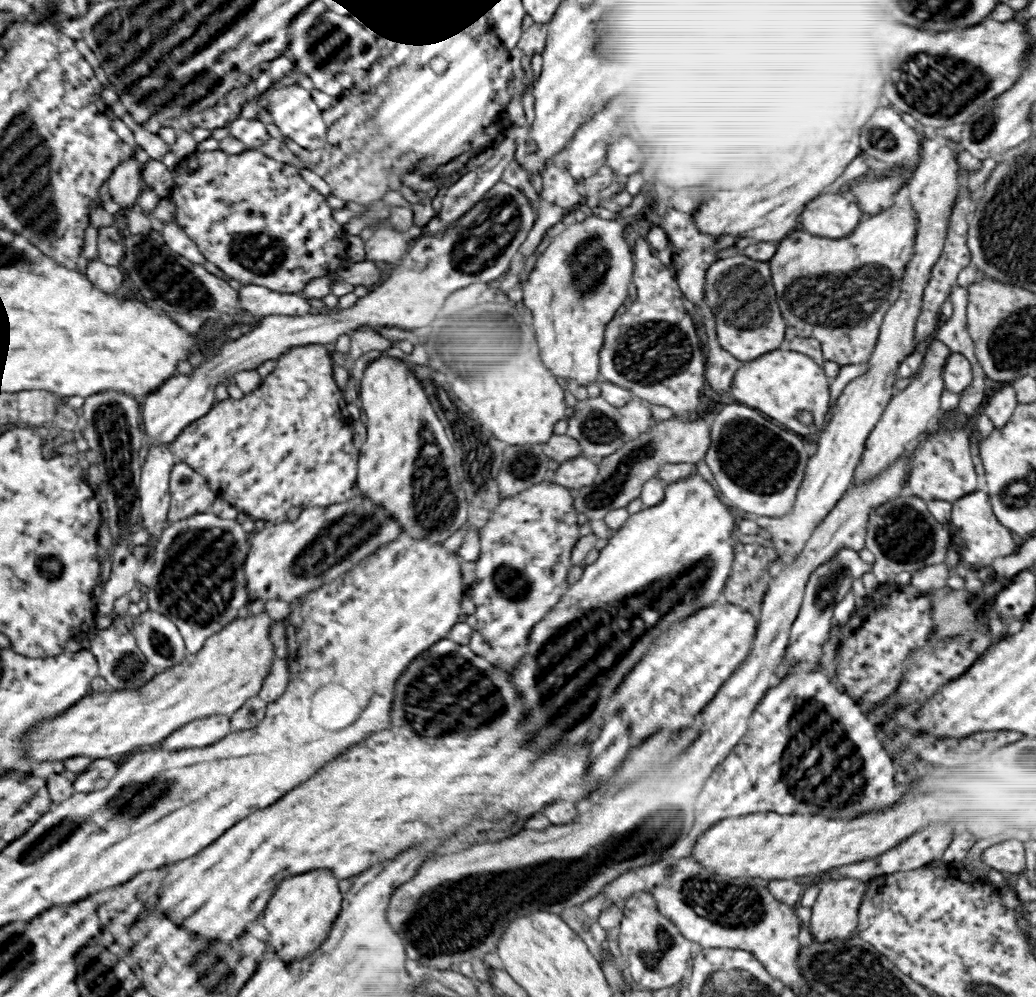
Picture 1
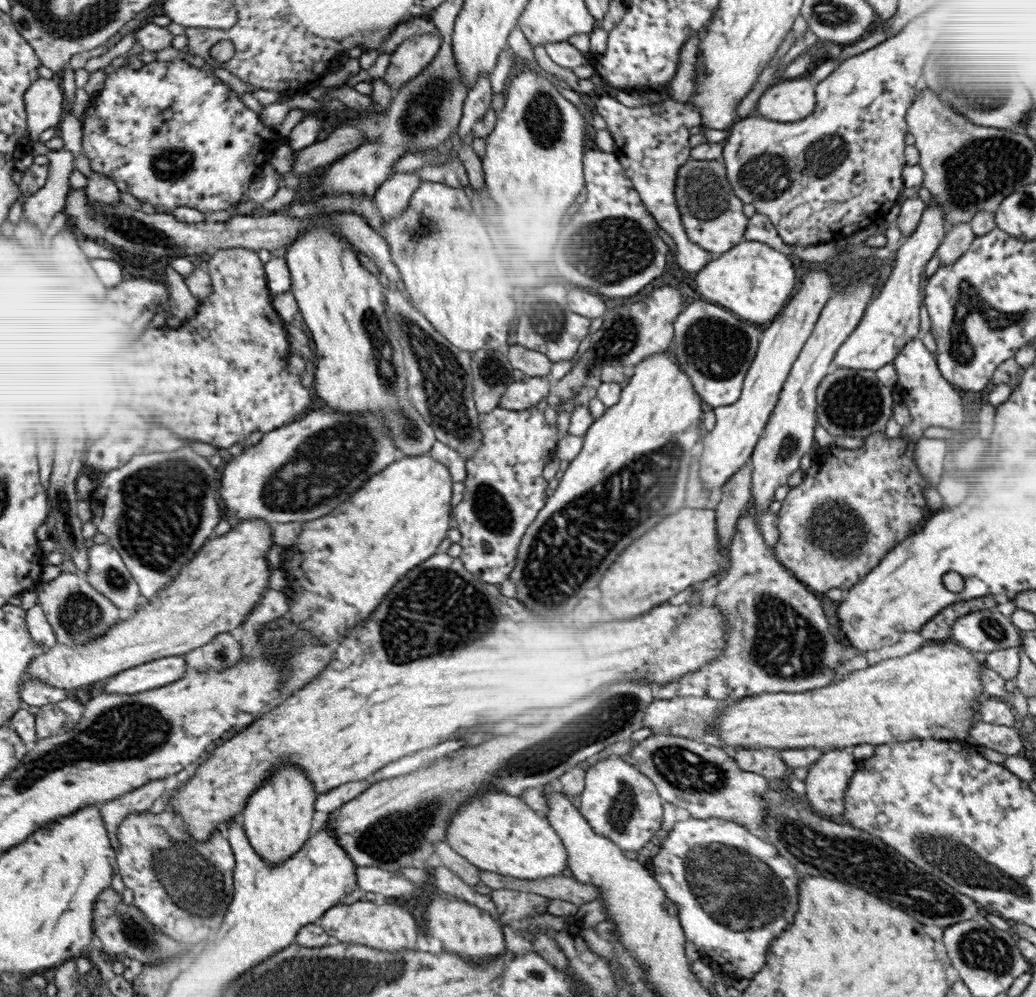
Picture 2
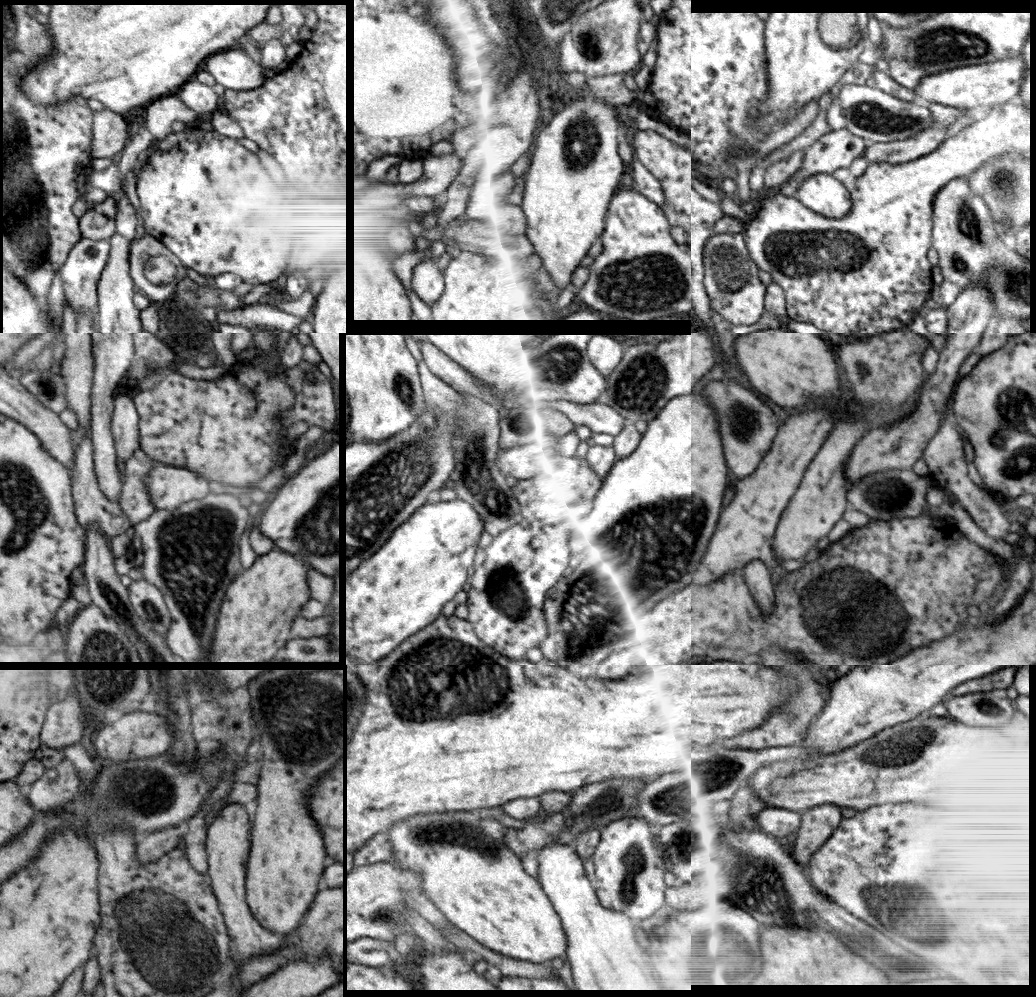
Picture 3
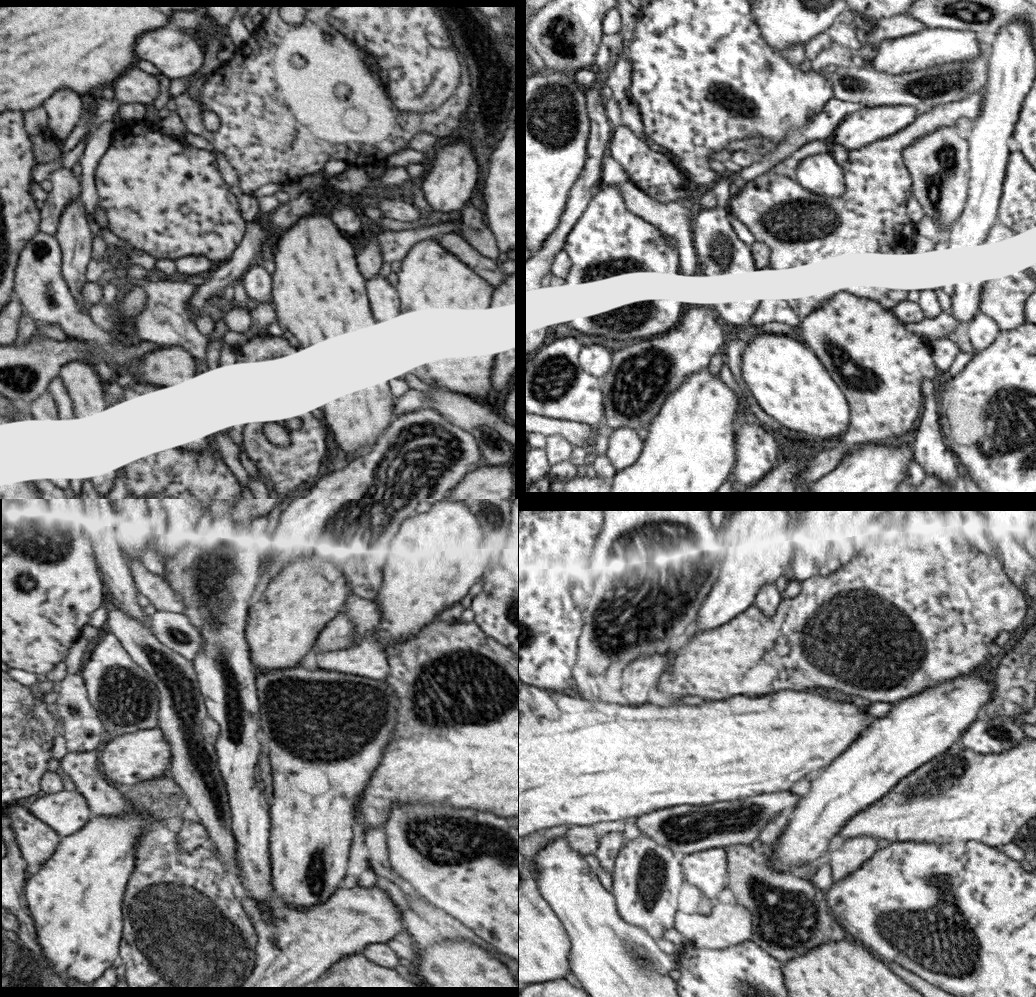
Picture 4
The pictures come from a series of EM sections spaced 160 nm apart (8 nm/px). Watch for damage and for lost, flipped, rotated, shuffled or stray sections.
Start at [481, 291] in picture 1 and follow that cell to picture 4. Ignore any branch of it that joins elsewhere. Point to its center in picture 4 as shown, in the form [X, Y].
[386, 303]

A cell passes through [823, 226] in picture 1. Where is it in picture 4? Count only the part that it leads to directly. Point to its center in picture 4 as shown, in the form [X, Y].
[820, 175]

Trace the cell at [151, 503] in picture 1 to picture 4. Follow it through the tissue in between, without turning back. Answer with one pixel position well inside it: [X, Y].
[91, 403]

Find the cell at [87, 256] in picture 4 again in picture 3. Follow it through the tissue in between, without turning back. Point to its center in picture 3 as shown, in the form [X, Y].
[122, 324]

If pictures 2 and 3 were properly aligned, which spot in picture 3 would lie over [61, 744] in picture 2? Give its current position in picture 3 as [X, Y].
[61, 797]

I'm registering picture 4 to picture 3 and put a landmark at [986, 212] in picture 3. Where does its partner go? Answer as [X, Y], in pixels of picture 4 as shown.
[967, 171]

